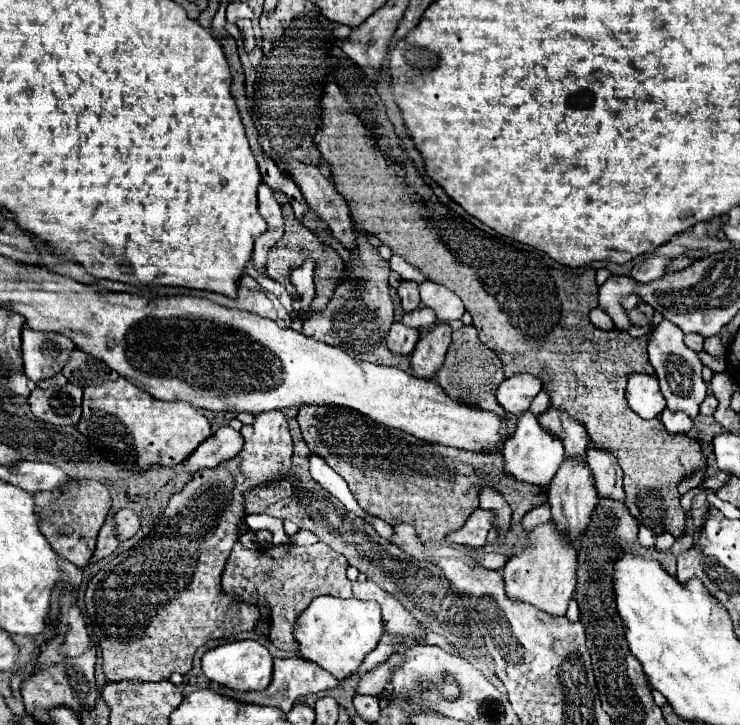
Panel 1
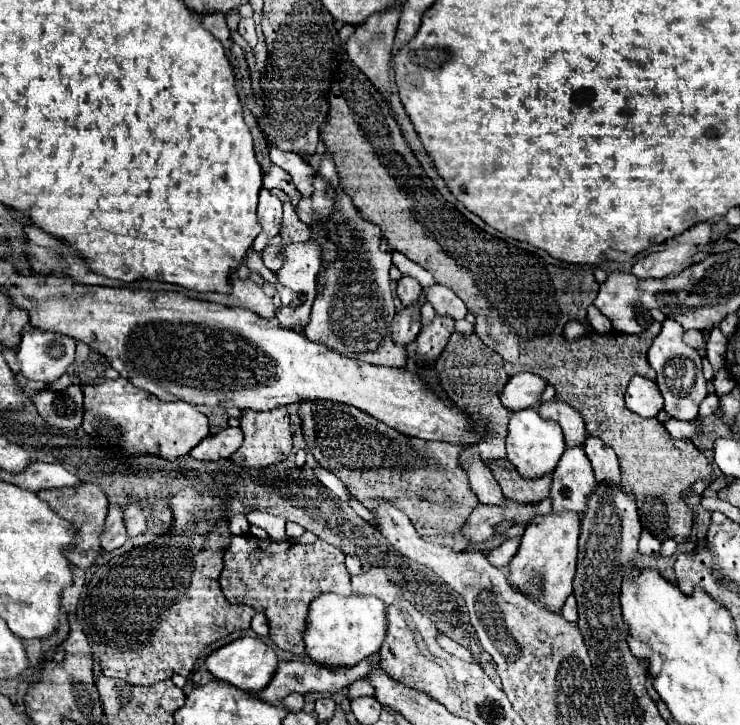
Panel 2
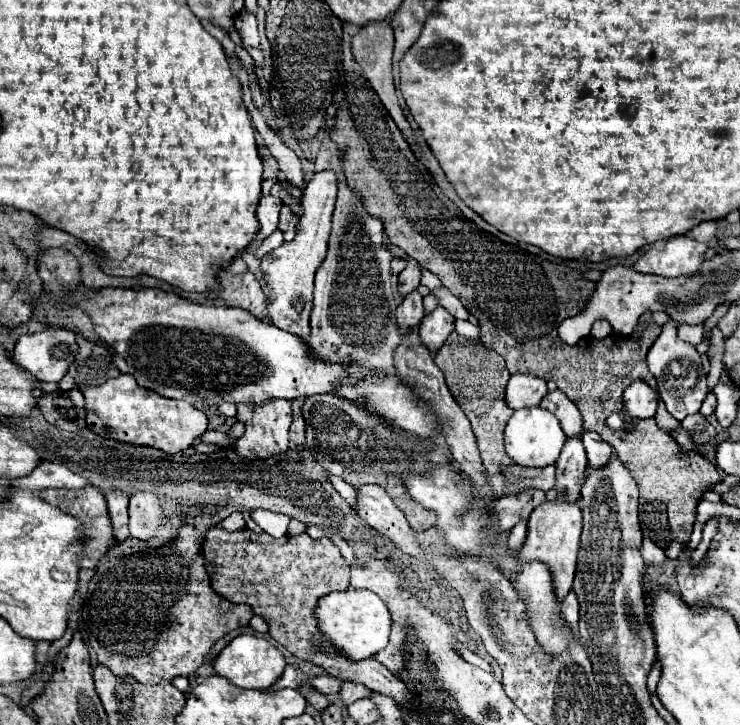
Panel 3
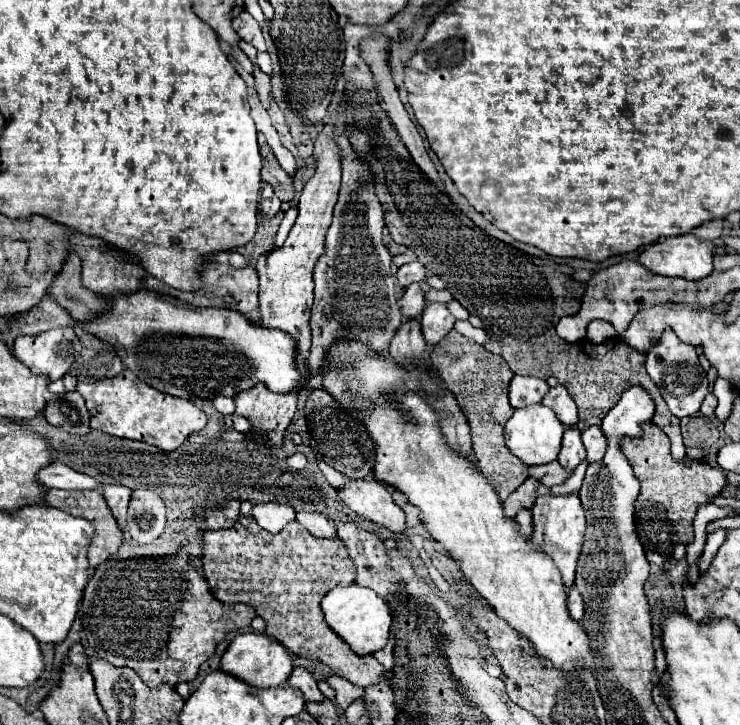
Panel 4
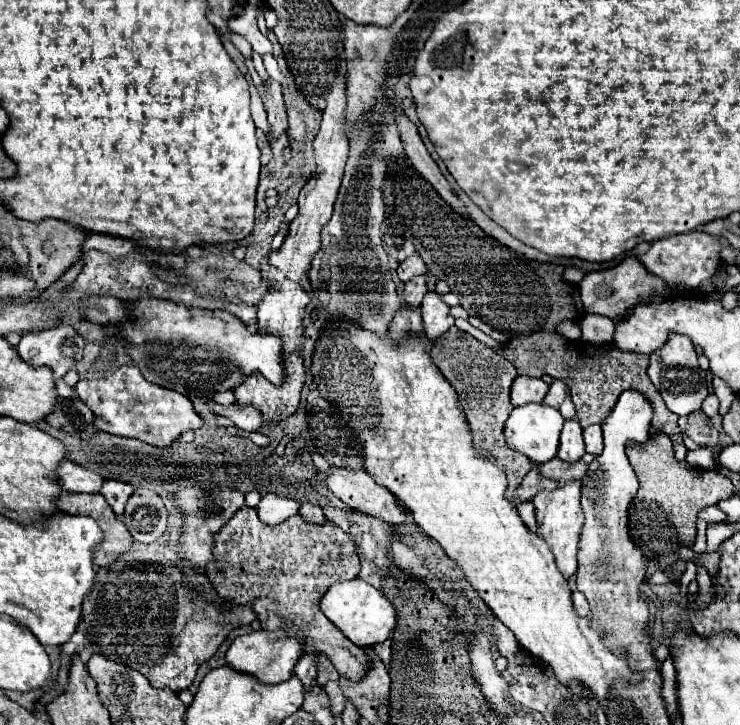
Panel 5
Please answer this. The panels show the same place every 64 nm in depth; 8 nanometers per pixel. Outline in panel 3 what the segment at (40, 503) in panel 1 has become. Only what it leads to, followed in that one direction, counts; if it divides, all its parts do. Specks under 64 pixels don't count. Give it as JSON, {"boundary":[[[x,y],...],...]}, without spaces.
{"boundary":[[[88,484],[80,490],[40,490],[38,496],[48,504],[64,510],[72,518],[80,520],[80,524],[84,526],[84,560],[80,560],[80,568],[94,568],[98,560],[106,554],[106,550],[112,546],[112,522],[108,516],[104,494],[92,484]]]}

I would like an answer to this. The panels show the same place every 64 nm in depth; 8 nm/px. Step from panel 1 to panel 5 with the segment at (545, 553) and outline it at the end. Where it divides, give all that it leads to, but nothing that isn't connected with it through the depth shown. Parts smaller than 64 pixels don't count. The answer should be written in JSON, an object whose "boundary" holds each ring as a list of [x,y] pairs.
{"boundary":[[[568,482],[564,488],[556,488],[552,492],[538,492],[532,500],[536,508],[536,524],[538,534],[544,538],[548,548],[552,550],[556,564],[566,580],[570,580],[576,572],[576,554],[578,554],[578,542],[580,532],[584,526],[584,512],[580,508],[580,482]]]}

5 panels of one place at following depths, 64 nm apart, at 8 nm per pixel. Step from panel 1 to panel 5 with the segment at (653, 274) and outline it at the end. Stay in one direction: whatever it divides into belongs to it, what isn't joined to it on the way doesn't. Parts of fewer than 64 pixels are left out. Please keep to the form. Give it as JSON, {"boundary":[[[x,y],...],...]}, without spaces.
{"boundary":[[[704,232],[676,234],[652,242],[650,250],[640,256],[640,262],[646,266],[648,272],[660,276],[664,282],[678,282],[688,288],[698,288],[704,280],[712,278],[720,266],[720,242],[716,236]]]}

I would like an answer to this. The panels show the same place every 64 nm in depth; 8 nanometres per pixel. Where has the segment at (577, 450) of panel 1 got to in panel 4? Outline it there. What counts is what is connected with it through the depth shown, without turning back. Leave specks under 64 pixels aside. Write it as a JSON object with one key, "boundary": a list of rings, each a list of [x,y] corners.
{"boundary":[[[556,386],[556,388],[550,388],[550,392],[542,398],[542,404],[548,406],[550,410],[556,412],[558,420],[564,424],[564,426],[576,426],[578,424],[578,410],[576,410],[576,404],[574,400],[570,398],[570,394],[566,392],[564,386]]]}

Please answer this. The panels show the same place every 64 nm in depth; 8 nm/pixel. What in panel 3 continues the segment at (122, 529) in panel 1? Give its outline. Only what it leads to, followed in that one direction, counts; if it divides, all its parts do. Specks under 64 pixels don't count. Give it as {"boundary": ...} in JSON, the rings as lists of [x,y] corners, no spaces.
{"boundary":[[[136,492],[130,498],[128,516],[130,516],[130,536],[140,540],[148,540],[164,520],[160,500],[150,492]]]}

